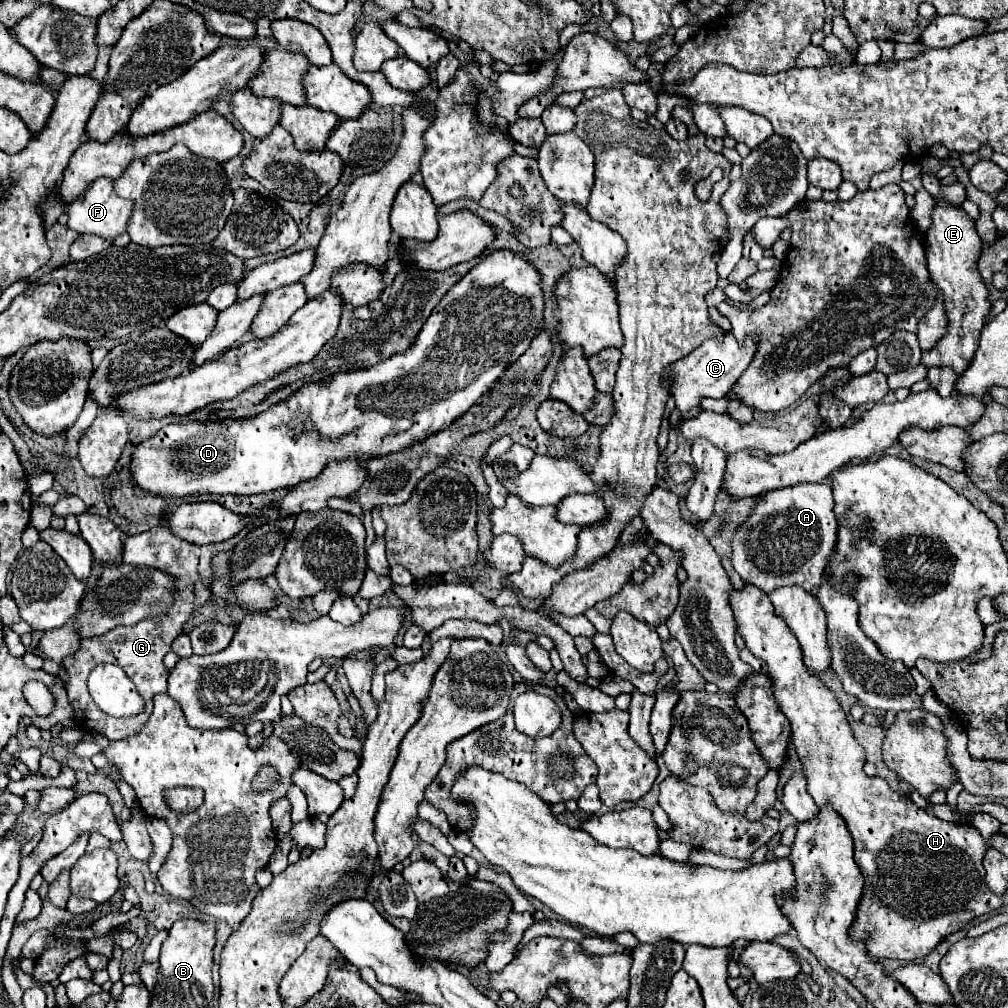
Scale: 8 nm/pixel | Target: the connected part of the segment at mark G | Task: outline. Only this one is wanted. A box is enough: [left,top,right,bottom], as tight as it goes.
[62,525,202,741]

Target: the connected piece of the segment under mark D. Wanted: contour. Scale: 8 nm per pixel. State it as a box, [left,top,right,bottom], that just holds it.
[130,251,544,495]

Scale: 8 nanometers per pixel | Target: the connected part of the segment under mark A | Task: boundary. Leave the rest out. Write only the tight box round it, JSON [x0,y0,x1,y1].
[732,483,838,591]

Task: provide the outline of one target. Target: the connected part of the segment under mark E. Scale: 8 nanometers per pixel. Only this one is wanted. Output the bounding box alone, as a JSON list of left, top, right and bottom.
[922,197,992,375]

